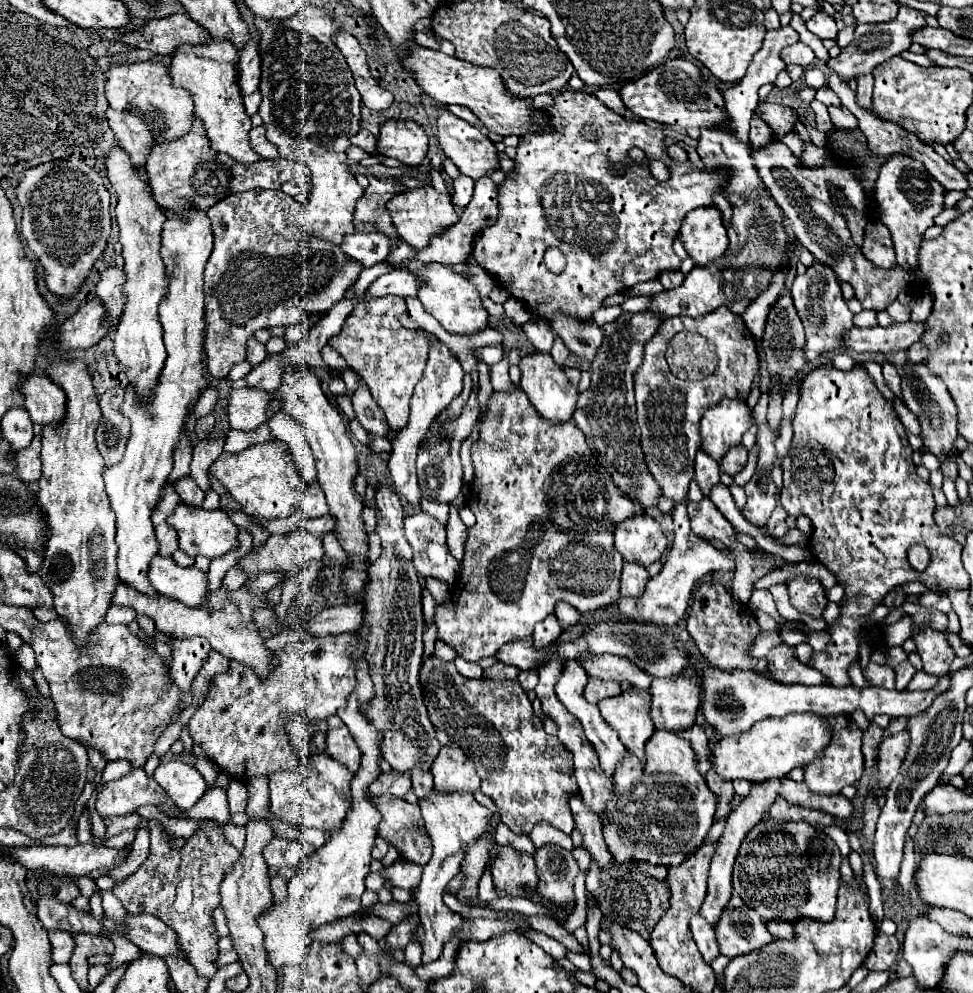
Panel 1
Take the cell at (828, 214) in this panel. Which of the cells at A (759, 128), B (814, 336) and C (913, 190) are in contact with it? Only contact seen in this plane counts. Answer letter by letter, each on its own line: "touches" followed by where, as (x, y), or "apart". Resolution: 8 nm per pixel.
A: touches (761, 146)
B: touches (831, 269)
C: touches (902, 267)

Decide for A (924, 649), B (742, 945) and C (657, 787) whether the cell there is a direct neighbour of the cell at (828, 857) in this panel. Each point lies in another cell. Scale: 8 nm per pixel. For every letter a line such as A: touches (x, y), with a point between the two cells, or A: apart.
A: apart
B: touches (750, 907)
C: apart

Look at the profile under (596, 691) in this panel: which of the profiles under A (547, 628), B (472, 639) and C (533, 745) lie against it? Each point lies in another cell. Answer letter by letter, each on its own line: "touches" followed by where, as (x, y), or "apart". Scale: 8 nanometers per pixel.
A: apart
B: apart
C: apart

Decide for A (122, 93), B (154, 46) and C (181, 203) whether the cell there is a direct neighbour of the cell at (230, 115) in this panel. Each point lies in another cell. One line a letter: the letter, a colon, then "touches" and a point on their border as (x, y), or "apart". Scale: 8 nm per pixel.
A: touches (182, 87)
B: touches (190, 43)
C: touches (221, 151)

